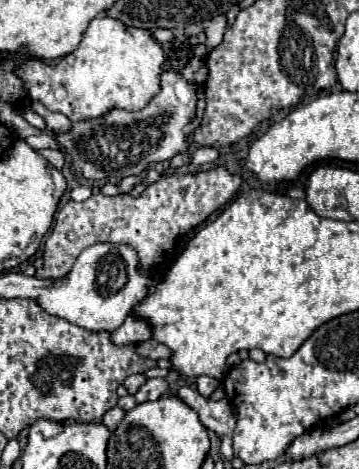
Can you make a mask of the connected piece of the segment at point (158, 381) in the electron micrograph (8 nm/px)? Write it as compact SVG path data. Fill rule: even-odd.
M151 378L137 390L135 402L141 404L141 402L147 402L147 400L157 400L159 396L165 394L165 390L167 390L165 378Z

